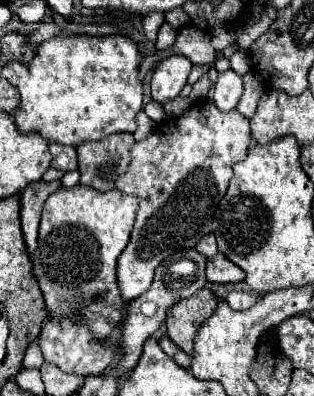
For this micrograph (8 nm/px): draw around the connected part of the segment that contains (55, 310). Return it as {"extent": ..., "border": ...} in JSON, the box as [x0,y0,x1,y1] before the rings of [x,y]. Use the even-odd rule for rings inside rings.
{"extent":[33,185,139,341],"border":[[[75,185],[69,189],[61,187],[53,195],[49,195],[41,215],[39,245],[33,253],[33,273],[39,281],[39,289],[43,291],[49,319],[53,321],[69,319],[75,325],[77,321],[83,321],[83,325],[89,327],[89,331],[97,341],[103,341],[111,335],[113,327],[121,321],[121,313],[125,309],[115,279],[115,263],[129,241],[137,207],[139,207],[139,199],[119,189],[97,191],[93,187]]]}

